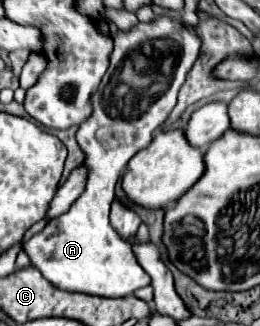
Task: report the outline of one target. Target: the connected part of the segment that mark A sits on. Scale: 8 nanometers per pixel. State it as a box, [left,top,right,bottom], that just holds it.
[24,16,200,298]

